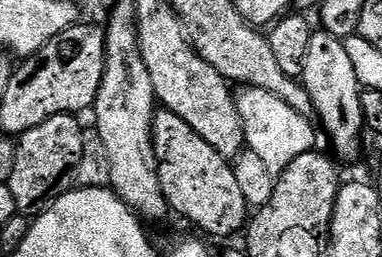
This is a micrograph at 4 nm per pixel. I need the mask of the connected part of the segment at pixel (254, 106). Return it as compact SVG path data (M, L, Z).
M253 88L241 91L237 99L238 115L242 117L242 131L246 134L246 146L252 152L256 152L272 175L281 174L296 156L307 153L308 148L314 142L314 130L310 127L311 119L296 113L280 96L272 95L272 92L264 92Z

